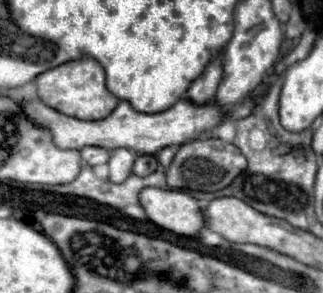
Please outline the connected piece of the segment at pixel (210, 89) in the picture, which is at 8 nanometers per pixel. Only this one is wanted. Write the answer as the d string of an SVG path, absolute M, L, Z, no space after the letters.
M216 58L214 62L210 62L210 66L202 72L200 78L196 78L192 82L192 86L186 92L186 100L204 106L214 98L214 90L218 88L218 82L222 78L222 62L220 58Z

